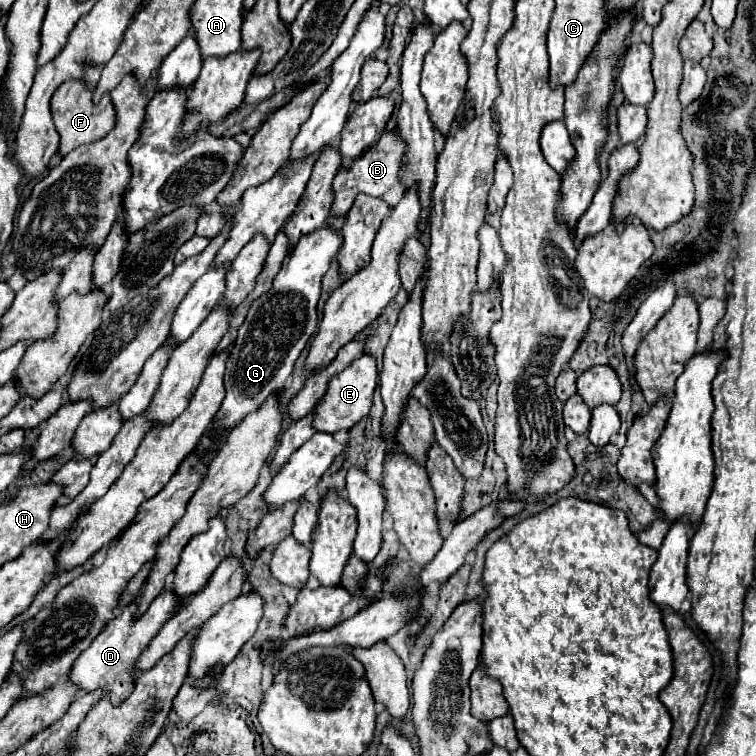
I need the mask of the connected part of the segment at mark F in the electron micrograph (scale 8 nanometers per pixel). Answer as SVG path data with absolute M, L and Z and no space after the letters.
M68 80L64 82L56 94L52 96L50 102L50 110L52 110L52 122L60 134L60 146L58 146L58 154L68 154L78 146L84 144L92 144L100 138L104 138L112 126L114 126L114 110L112 110L112 102L110 102L110 94L104 94L104 98L94 104L92 102L92 92L86 90L82 86L80 80Z

